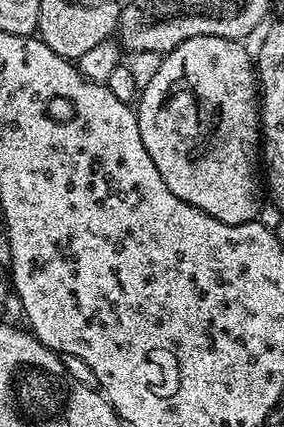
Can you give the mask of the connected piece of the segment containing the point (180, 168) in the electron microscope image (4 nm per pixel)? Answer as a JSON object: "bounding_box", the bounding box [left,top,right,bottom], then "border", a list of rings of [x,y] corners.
{"bounding_box":[136,35,264,225],"border":[[[200,35],[192,39],[184,39],[184,43],[180,43],[172,52],[163,56],[160,69],[156,71],[152,81],[140,89],[140,96],[136,102],[140,139],[144,147],[148,147],[148,155],[152,155],[152,163],[156,163],[156,171],[160,171],[160,179],[164,179],[168,191],[184,199],[184,203],[220,219],[220,223],[233,225],[243,225],[258,220],[258,212],[264,202],[264,189],[260,184],[260,86],[251,50],[249,53],[242,45],[245,44],[241,40],[233,41],[216,35]]]}

